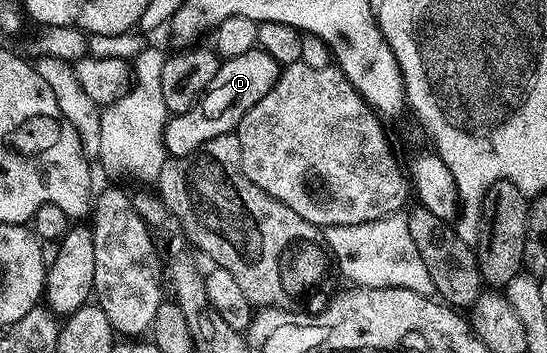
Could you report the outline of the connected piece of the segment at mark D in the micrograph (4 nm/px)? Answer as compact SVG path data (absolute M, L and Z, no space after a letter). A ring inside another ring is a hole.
M259 48L250 52L242 52L242 56L234 56L221 61L214 80L208 91L190 112L169 117L164 129L164 147L173 158L190 156L203 142L214 140L223 134L230 134L240 125L242 116L266 96L280 79L281 65L275 62L265 50Z

